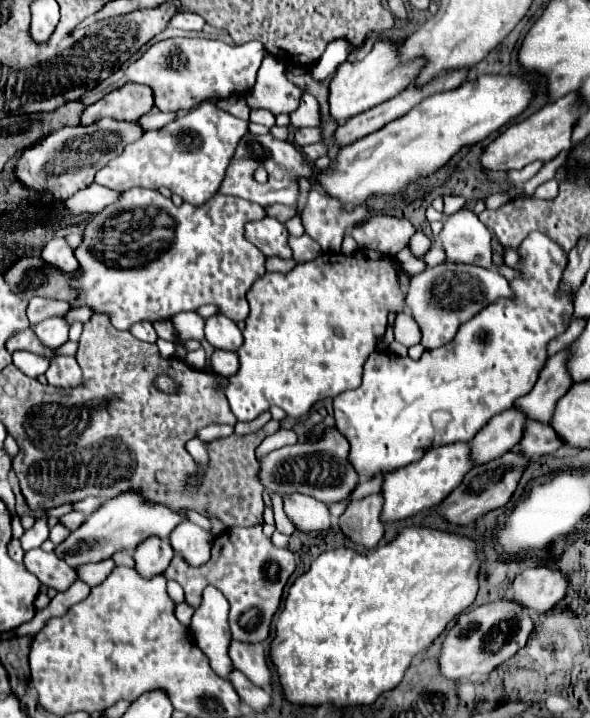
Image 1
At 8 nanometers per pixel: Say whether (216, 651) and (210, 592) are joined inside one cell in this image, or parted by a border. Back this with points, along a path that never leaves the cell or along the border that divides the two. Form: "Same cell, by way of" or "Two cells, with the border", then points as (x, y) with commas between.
Same cell, by way of (218, 637)

